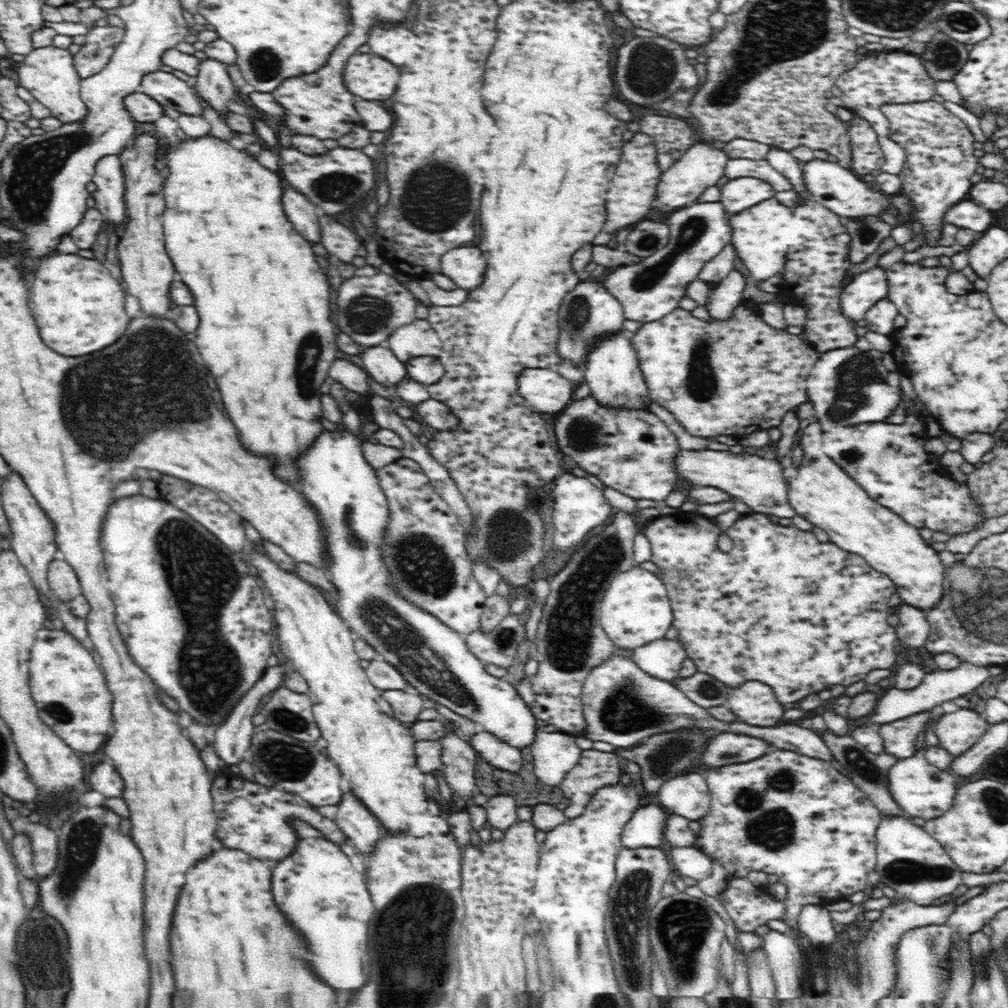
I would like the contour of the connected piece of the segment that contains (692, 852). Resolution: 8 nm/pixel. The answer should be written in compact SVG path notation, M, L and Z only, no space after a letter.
M674 846L666 848L670 854L671 865L680 877L688 877L697 881L708 879L713 872L712 858L696 846Z

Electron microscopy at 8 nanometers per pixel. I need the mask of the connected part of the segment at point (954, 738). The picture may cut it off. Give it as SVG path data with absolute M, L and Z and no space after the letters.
M972 710L946 712L934 723L939 745L952 756L964 754L986 732L984 715Z

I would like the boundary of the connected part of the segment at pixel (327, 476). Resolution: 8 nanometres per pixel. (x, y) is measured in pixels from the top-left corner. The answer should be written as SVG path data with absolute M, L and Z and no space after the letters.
M340 430L340 432L332 432L332 434L324 434L302 459L299 459L299 466L301 466L302 481L299 485L301 491L304 493L305 499L308 504L315 508L315 515L318 516L319 524L323 527L323 536L326 536L326 567L325 571L329 574L329 583L334 584L333 591L331 592L332 598L334 598L334 608L336 612L339 612L339 617L348 625L348 628L354 632L355 637L364 639L377 653L383 656L386 662L394 665L398 672L407 680L411 689L421 694L425 698L430 698L438 704L442 704L473 721L479 729L486 730L489 733L496 735L496 738L502 739L506 743L514 747L521 749L522 746L531 746L531 742L534 740L535 735L535 716L531 709L526 706L523 698L520 696L516 687L503 678L492 676L482 665L482 662L475 654L469 651L466 641L462 638L459 632L452 630L444 623L440 622L440 619L436 618L432 613L424 611L422 607L417 607L416 604L412 604L410 600L404 600L404 596L400 596L400 592L396 592L396 588L392 588L392 584L388 584L388 566L384 564L384 532L388 528L389 520L389 508L388 498L384 496L384 489L380 487L380 479L376 476L376 469L368 463L365 458L365 451L362 450L362 442L365 442L367 437L364 434L356 434L350 430Z

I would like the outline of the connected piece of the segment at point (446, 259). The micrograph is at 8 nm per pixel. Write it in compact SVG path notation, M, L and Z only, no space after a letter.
M474 243L453 248L441 259L441 272L466 291L474 290L483 282L486 269L484 253Z

